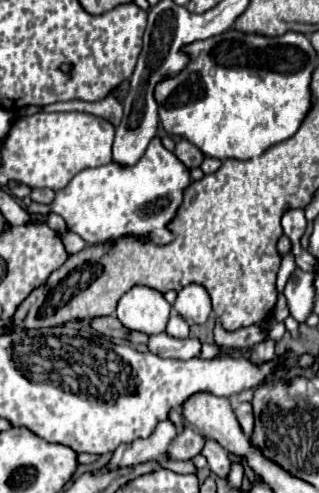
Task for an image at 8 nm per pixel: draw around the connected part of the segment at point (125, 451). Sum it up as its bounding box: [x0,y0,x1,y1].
[104,422,195,474]

